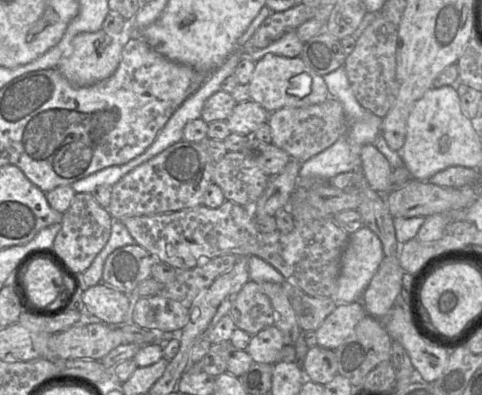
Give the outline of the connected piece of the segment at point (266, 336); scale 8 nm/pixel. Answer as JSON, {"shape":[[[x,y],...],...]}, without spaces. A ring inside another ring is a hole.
{"shape":[[[272,325],[252,335],[245,351],[255,363],[274,365],[280,362],[280,352],[284,346],[285,343],[281,331],[275,325]]]}

